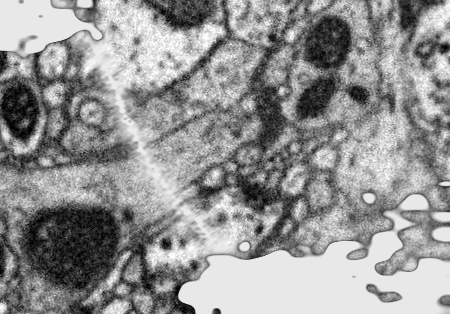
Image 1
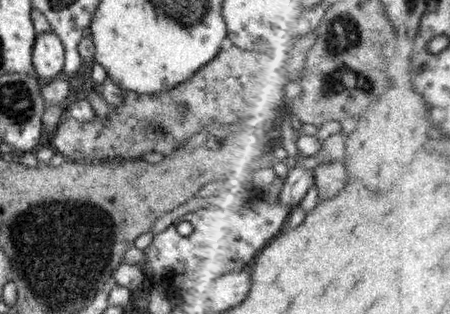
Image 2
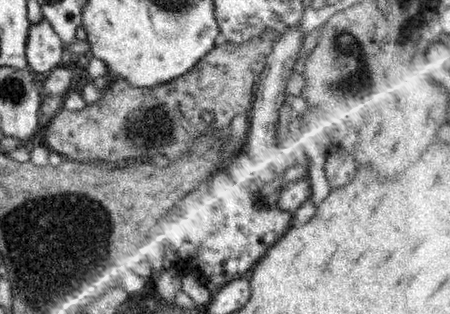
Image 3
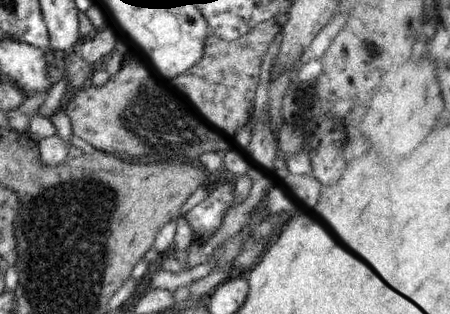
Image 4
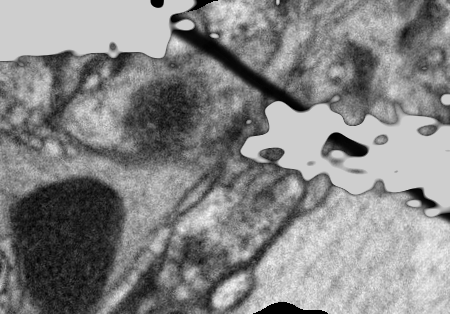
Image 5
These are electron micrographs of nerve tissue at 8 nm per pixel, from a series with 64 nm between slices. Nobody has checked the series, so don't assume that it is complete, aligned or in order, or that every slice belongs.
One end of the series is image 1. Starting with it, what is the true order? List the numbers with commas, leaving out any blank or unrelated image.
1, 2, 3, 5, 4

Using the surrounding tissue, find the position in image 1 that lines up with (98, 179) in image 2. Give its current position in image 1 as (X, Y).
(104, 178)

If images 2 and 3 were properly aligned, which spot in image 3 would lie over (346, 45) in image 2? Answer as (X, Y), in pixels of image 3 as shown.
(337, 56)

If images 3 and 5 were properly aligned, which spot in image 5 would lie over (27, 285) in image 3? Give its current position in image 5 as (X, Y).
(37, 275)

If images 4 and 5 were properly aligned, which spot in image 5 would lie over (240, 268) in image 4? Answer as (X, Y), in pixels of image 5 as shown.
(240, 263)

